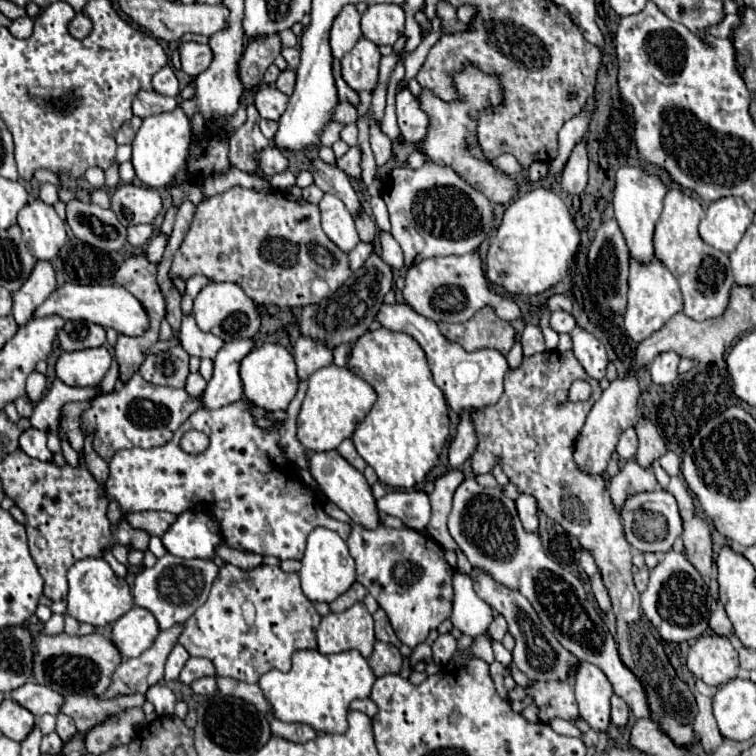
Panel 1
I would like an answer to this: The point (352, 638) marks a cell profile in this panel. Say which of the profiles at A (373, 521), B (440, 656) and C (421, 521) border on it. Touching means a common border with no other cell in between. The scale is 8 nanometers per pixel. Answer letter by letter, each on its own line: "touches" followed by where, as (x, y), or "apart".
A: apart
B: apart
C: apart

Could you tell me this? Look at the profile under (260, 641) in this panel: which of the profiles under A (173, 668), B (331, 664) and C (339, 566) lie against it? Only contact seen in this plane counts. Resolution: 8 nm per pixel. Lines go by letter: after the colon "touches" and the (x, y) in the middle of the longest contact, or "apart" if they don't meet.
A: touches (184, 648)
B: touches (291, 662)
C: touches (302, 589)

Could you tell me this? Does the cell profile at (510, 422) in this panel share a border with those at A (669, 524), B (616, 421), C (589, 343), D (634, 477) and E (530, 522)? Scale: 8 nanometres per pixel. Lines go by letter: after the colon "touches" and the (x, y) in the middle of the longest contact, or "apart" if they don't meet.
A: touches (624, 531)
B: touches (576, 439)
C: touches (584, 368)
D: touches (610, 499)
E: touches (534, 498)

